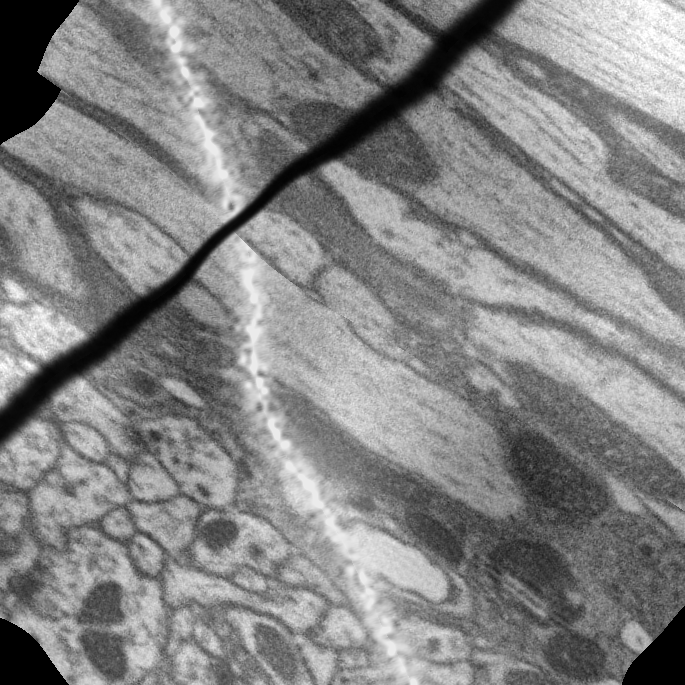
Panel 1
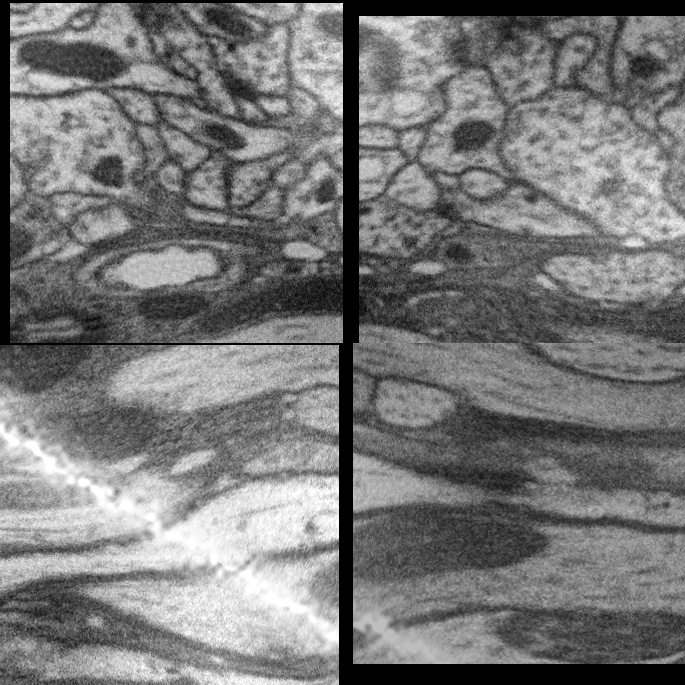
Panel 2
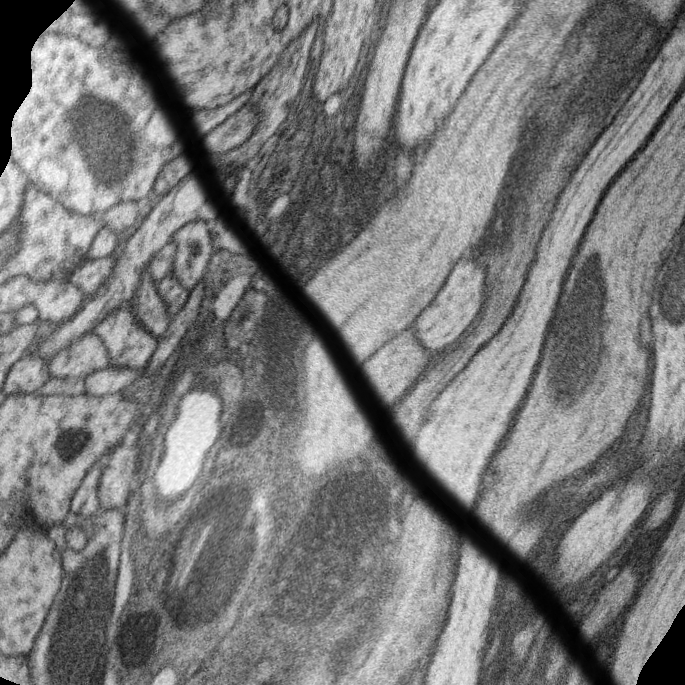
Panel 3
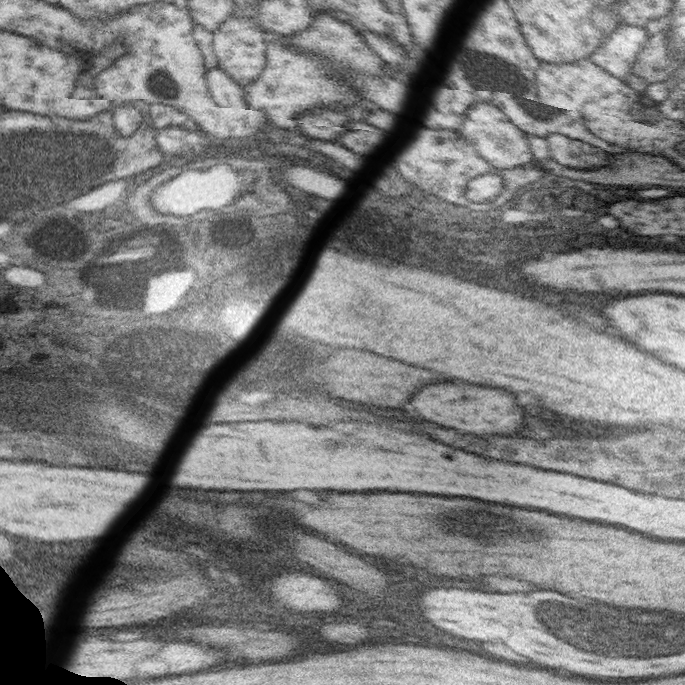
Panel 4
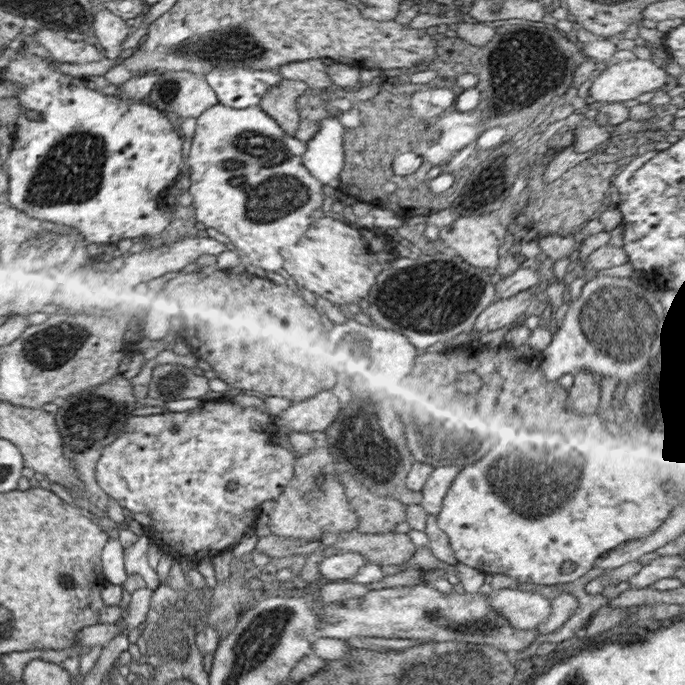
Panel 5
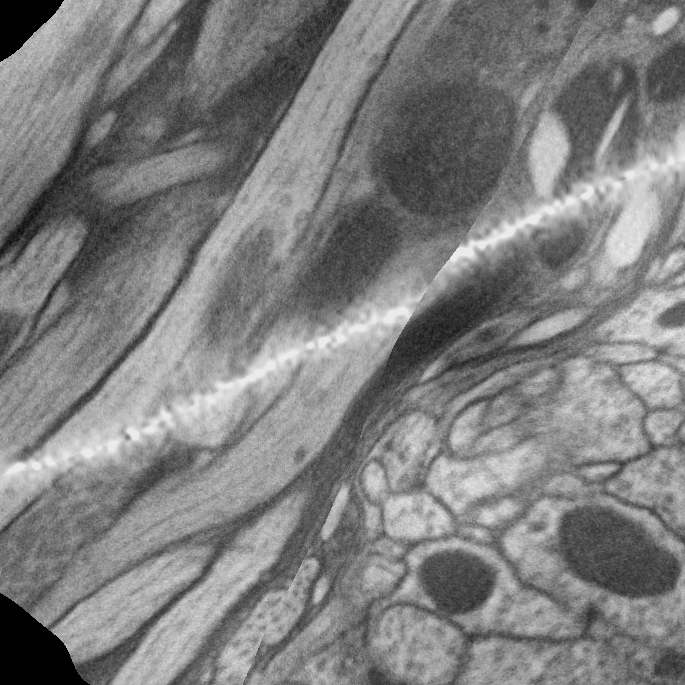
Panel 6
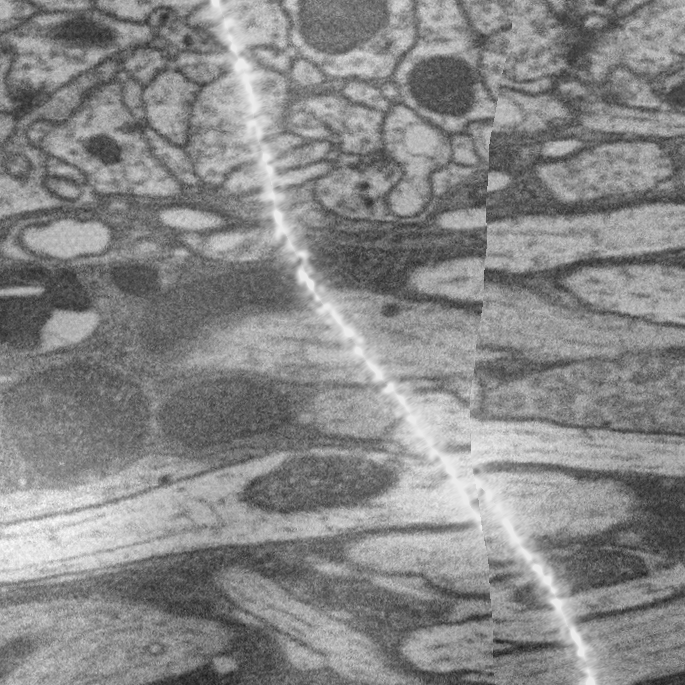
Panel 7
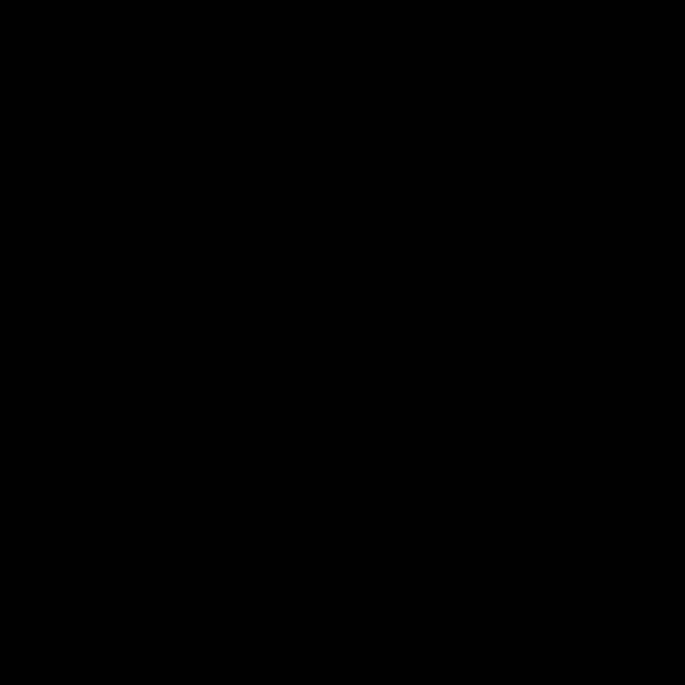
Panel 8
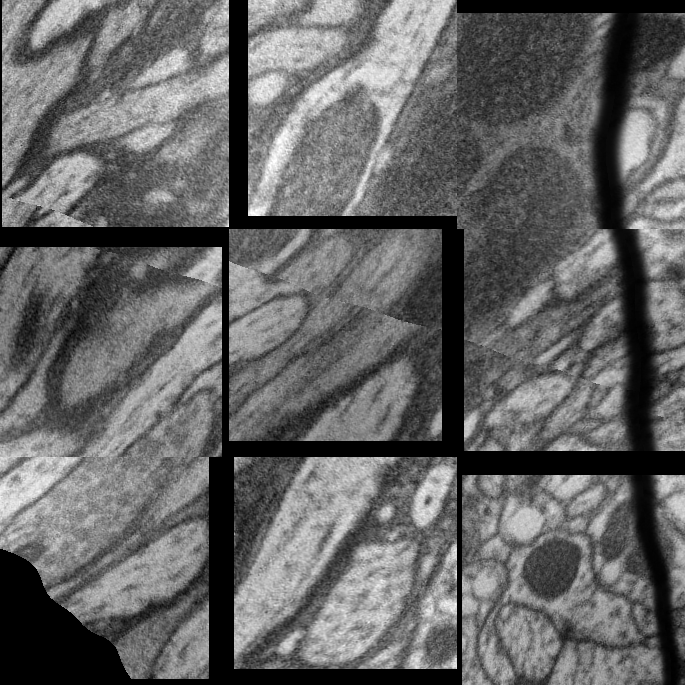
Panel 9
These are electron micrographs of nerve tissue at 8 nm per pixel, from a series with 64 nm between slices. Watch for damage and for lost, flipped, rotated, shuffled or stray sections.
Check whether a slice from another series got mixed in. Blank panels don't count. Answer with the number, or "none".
5

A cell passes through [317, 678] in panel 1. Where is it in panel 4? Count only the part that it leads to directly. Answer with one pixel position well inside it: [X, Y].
[239, 45]

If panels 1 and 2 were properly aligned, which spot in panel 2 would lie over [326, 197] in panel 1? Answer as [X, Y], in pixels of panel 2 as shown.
[391, 463]

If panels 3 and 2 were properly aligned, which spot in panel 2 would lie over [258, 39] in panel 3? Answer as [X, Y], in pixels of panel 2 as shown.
[586, 168]

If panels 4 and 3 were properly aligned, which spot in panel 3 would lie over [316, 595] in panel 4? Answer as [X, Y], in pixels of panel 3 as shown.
[613, 516]

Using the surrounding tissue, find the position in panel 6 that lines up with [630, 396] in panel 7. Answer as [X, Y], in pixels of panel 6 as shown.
[48, 535]

